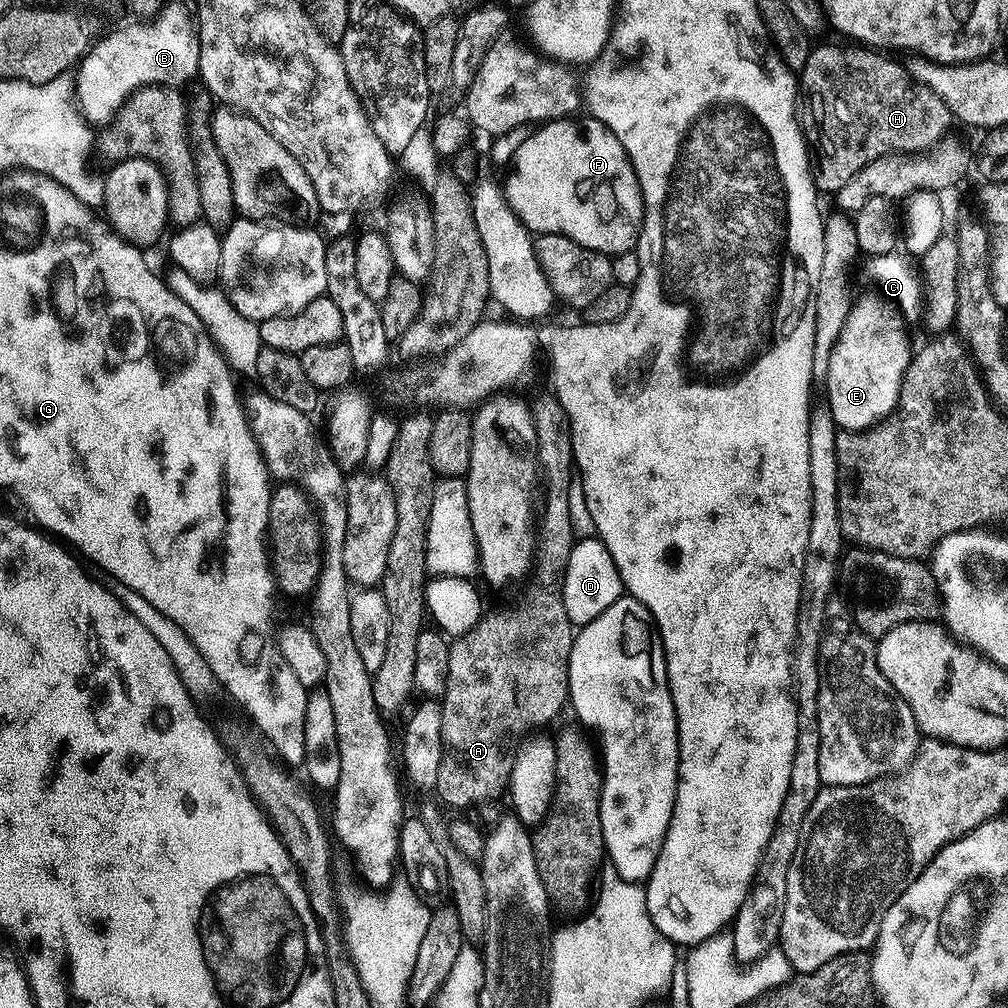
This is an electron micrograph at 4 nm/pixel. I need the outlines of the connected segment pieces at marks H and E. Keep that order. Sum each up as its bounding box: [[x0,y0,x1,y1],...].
[[798,44,954,194],[822,306,910,432]]

